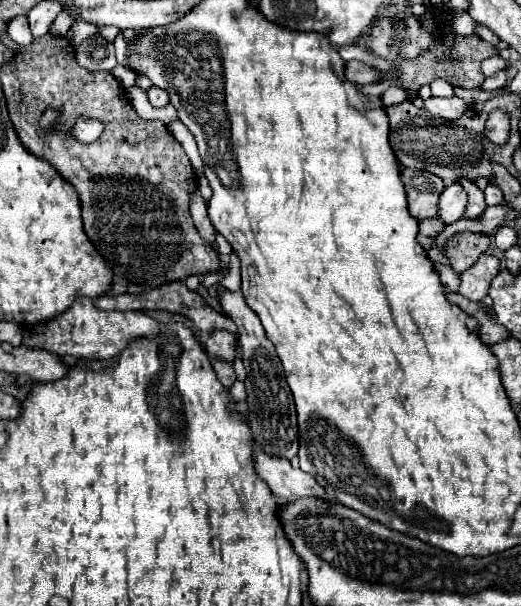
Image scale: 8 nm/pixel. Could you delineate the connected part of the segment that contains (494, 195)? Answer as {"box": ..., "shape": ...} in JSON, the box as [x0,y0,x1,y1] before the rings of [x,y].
{"box":[483,183,503,205],"shape":[[[489,183],[483,193],[485,193],[485,203],[487,203],[487,205],[501,205],[501,203],[503,203],[503,193],[501,193],[501,189],[495,187],[493,183]]]}

